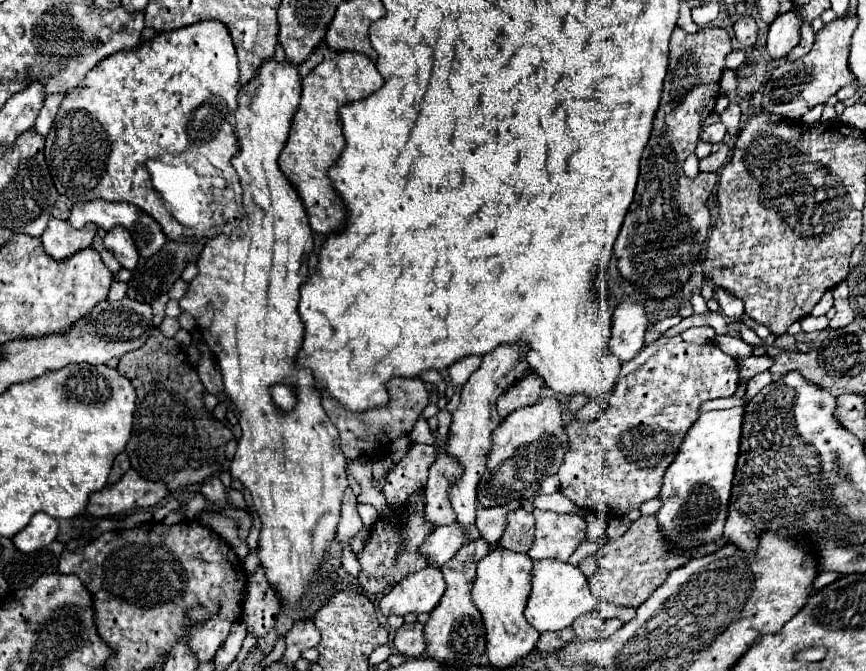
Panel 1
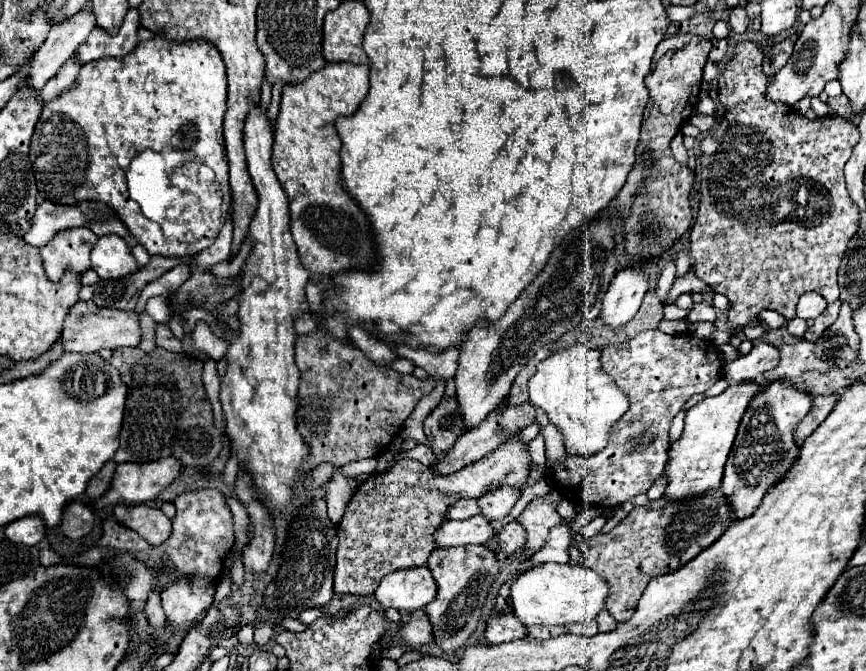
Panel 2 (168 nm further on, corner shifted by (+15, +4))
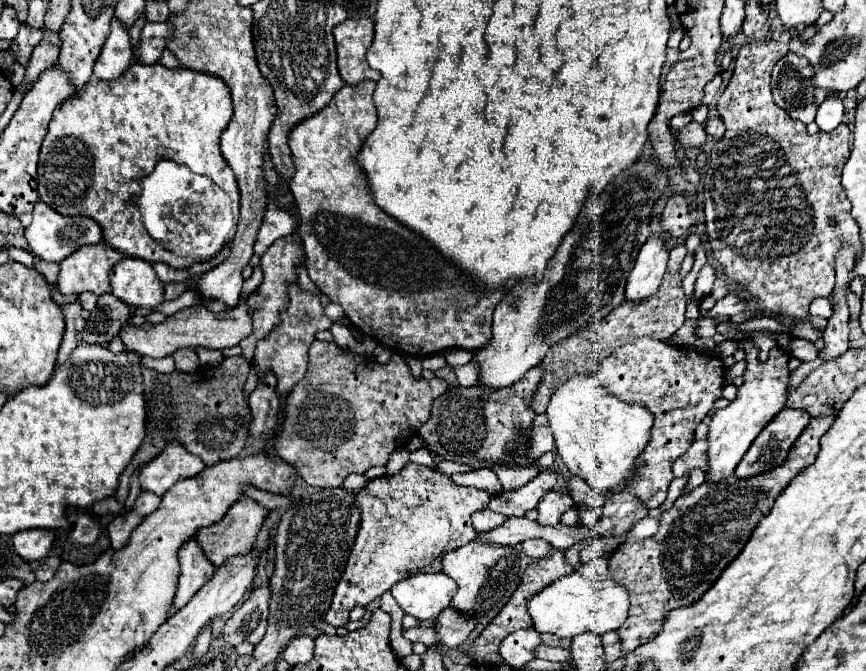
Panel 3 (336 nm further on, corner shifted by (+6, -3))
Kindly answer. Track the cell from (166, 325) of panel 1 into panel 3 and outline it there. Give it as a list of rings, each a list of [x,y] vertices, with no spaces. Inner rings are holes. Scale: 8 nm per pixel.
[[[178,349],[178,353],[174,353],[174,361],[176,361],[176,369],[180,373],[192,373],[200,365],[194,349]]]

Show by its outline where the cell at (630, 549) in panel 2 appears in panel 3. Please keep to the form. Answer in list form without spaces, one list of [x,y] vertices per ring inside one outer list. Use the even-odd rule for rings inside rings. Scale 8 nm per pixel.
[[[818,417],[812,419],[808,423],[808,427],[800,433],[800,437],[796,439],[796,443],[792,445],[786,461],[778,467],[774,467],[768,473],[762,473],[758,477],[750,477],[750,479],[738,479],[736,475],[732,477],[724,477],[720,481],[706,481],[700,487],[696,487],[692,493],[688,495],[680,495],[676,499],[676,503],[664,511],[660,515],[660,529],[654,537],[648,539],[628,539],[626,543],[622,543],[608,559],[608,569],[610,575],[628,589],[630,593],[630,617],[626,619],[626,623],[622,625],[622,629],[618,629],[618,639],[622,645],[622,653],[630,653],[636,647],[652,641],[660,629],[662,623],[666,621],[668,613],[680,607],[688,607],[694,605],[704,593],[706,589],[712,587],[712,583],[722,575],[722,571],[738,557],[738,553],[744,549],[744,545],[748,543],[752,531],[758,527],[758,521],[770,513],[776,497],[784,491],[784,487],[806,467],[810,467],[818,455],[818,441],[820,437],[832,427],[834,417]]]

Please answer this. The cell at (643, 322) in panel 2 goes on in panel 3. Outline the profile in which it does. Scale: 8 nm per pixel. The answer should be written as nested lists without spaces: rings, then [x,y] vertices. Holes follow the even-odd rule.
[[[684,243],[676,245],[670,251],[666,275],[664,275],[658,291],[648,301],[634,303],[634,301],[626,301],[624,299],[622,305],[618,305],[600,323],[596,323],[592,327],[586,327],[580,333],[574,333],[572,337],[566,337],[566,341],[554,343],[550,347],[550,351],[542,359],[544,377],[542,377],[540,385],[538,385],[538,389],[534,393],[534,401],[532,401],[536,413],[544,413],[546,407],[548,407],[548,401],[550,401],[552,393],[562,383],[566,383],[568,379],[572,379],[574,375],[592,375],[592,377],[596,377],[602,359],[610,357],[618,347],[622,347],[626,343],[632,343],[634,339],[644,337],[644,335],[650,335],[650,337],[660,339],[660,341],[666,341],[668,337],[672,337],[682,327],[682,323],[686,321],[686,317],[684,317],[684,311],[686,311],[686,293],[682,289],[682,277],[680,277],[680,265],[682,265],[684,255],[686,255]]]

